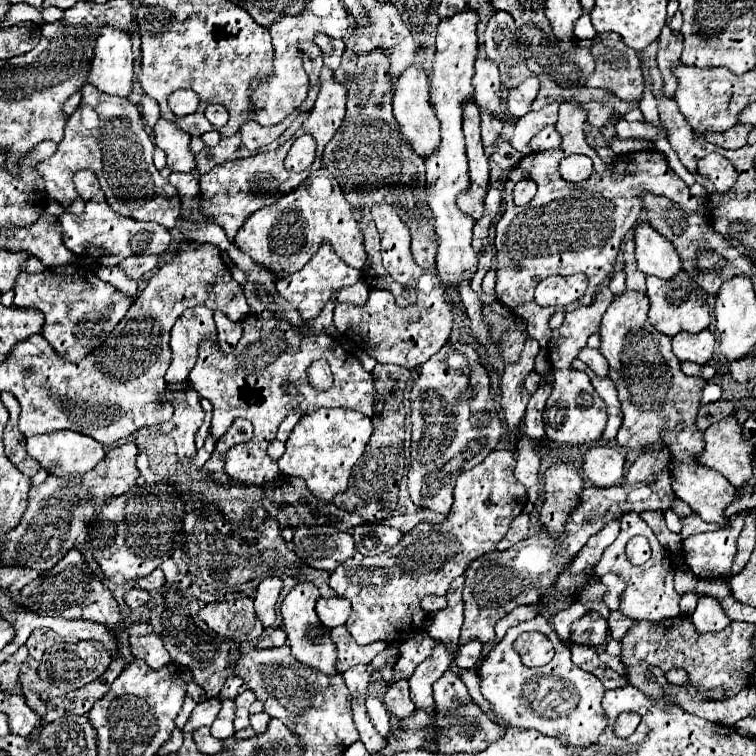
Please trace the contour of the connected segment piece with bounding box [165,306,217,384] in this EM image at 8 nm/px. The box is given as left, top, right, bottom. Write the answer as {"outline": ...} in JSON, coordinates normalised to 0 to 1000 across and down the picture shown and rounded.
{"outline":[[[258,405],[239,415],[226,437],[226,481],[218,495],[224,508],[245,505],[261,476],[261,458],[269,447],[284,447],[282,410],[271,405]]]}

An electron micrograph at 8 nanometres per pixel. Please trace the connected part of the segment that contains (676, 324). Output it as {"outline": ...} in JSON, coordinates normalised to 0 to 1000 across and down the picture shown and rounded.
{"outline":[[[901,357],[888,370],[856,365],[856,392],[861,399],[858,426],[866,431],[866,437],[877,439],[885,447],[890,447],[898,439],[922,442],[940,429],[940,405],[946,402],[946,394],[935,392],[906,357]]]}

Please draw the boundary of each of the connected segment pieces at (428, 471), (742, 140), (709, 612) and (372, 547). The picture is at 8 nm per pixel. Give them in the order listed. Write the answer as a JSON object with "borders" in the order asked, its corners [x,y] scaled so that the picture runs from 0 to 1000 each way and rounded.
{"borders":[[[[594,450],[557,484],[557,495],[544,516],[544,561],[544,661],[557,672],[591,680],[599,667],[604,630],[652,598],[665,574],[660,545],[647,519],[647,495],[634,484],[620,455]]],[[[975,164],[967,172],[959,172],[956,177],[935,177],[935,188],[951,193],[951,196],[962,196],[962,198],[972,198],[972,196],[983,196],[988,190],[988,177],[993,175],[996,167],[988,164]]],[[[927,788],[922,807],[914,815],[922,836],[951,836],[967,825],[967,817],[956,810],[954,799],[940,788]]],[[[475,693],[464,701],[464,709],[470,714],[472,730],[483,735],[496,735],[522,722],[533,706],[525,698],[507,696],[507,693]]]]}

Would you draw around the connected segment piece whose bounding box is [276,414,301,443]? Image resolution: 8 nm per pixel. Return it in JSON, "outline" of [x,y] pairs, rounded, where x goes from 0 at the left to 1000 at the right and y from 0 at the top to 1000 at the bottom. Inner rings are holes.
{"outline":[[[382,548],[382,550],[369,561],[365,581],[377,586],[396,553],[398,553],[398,548]]]}

